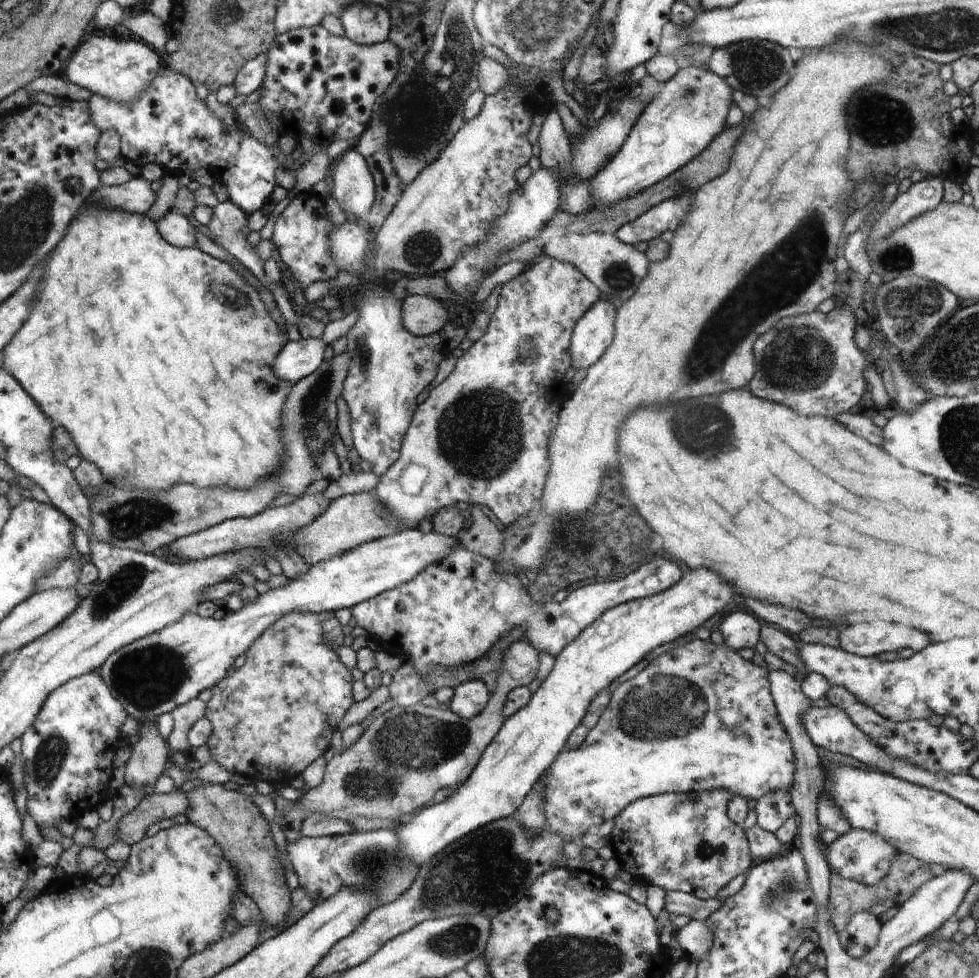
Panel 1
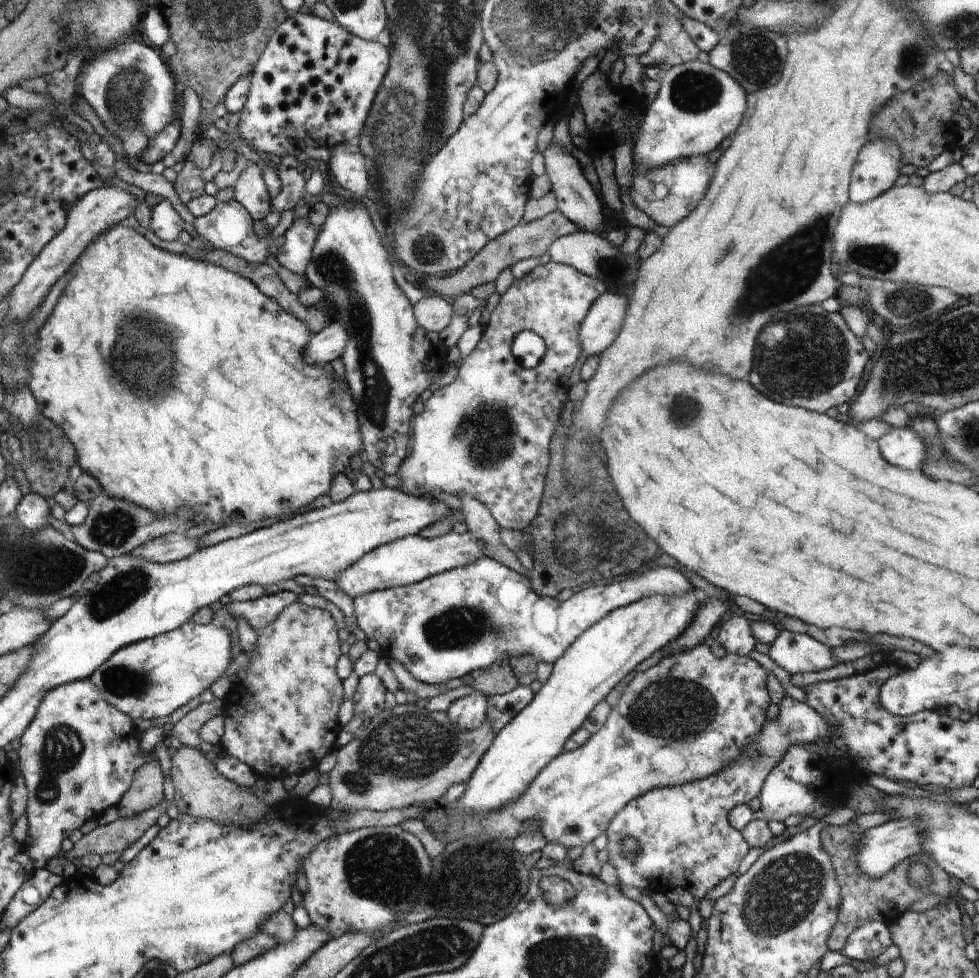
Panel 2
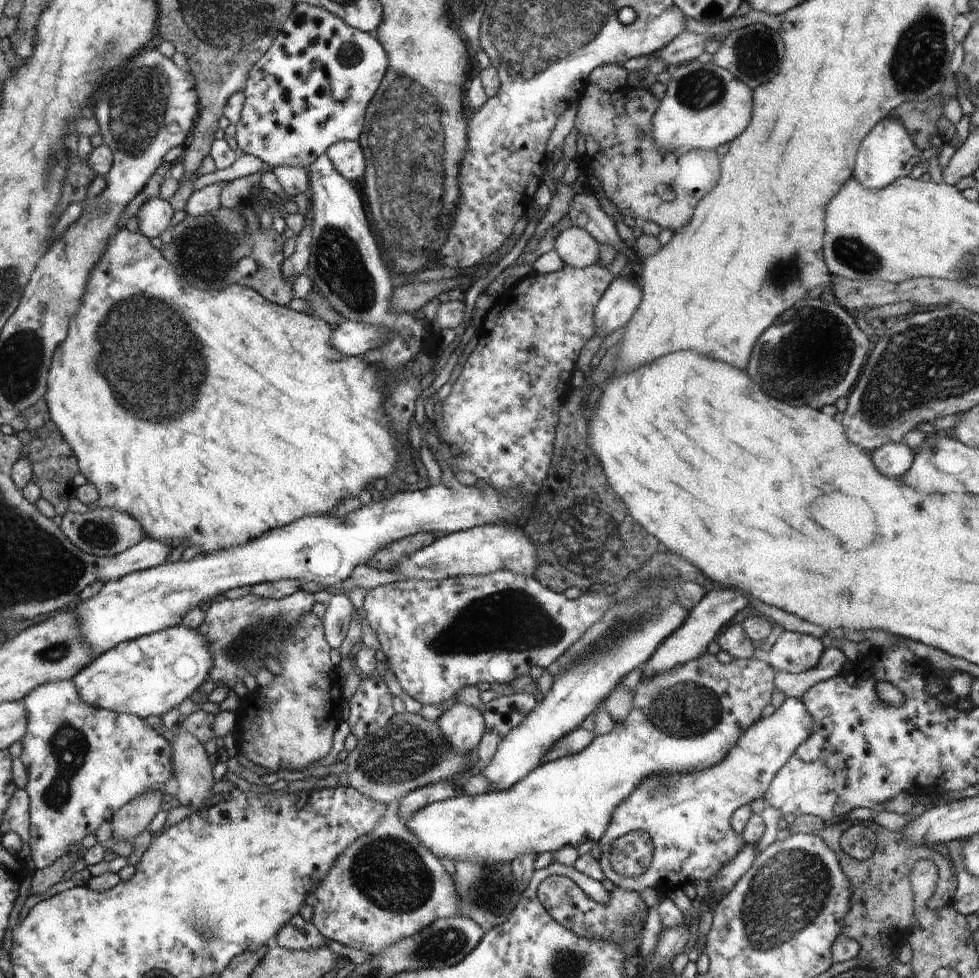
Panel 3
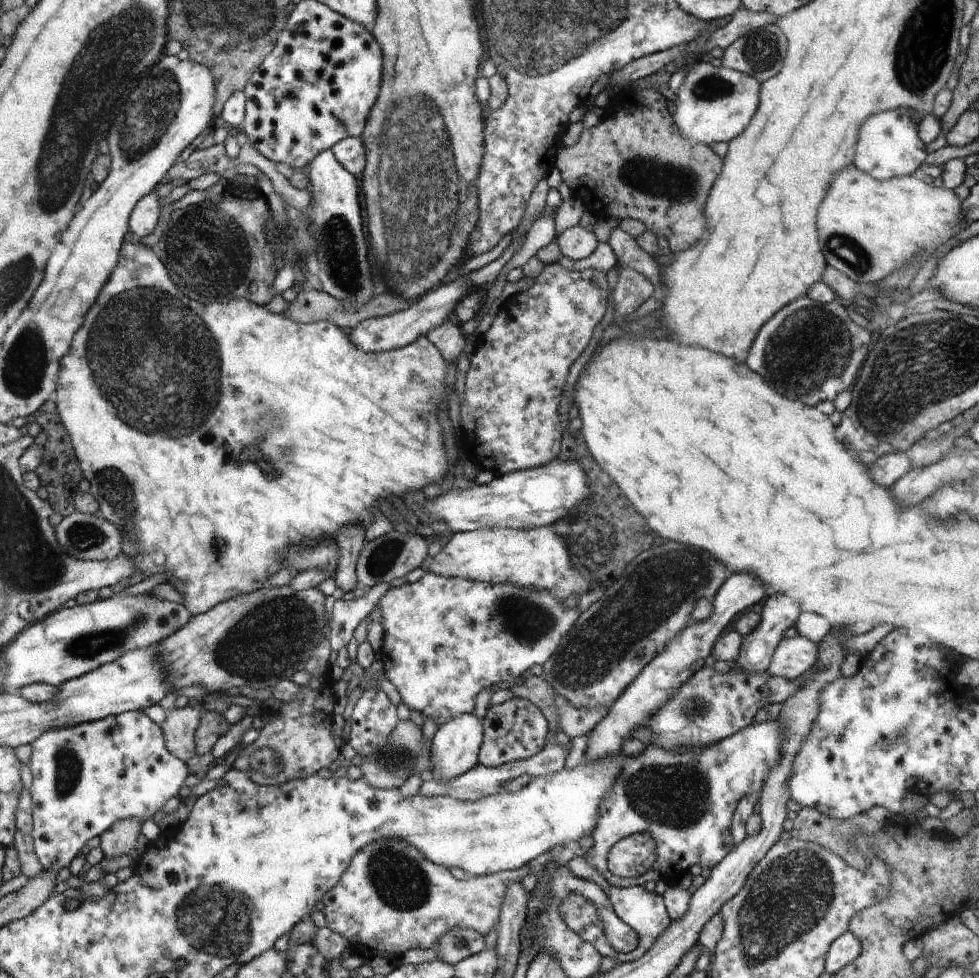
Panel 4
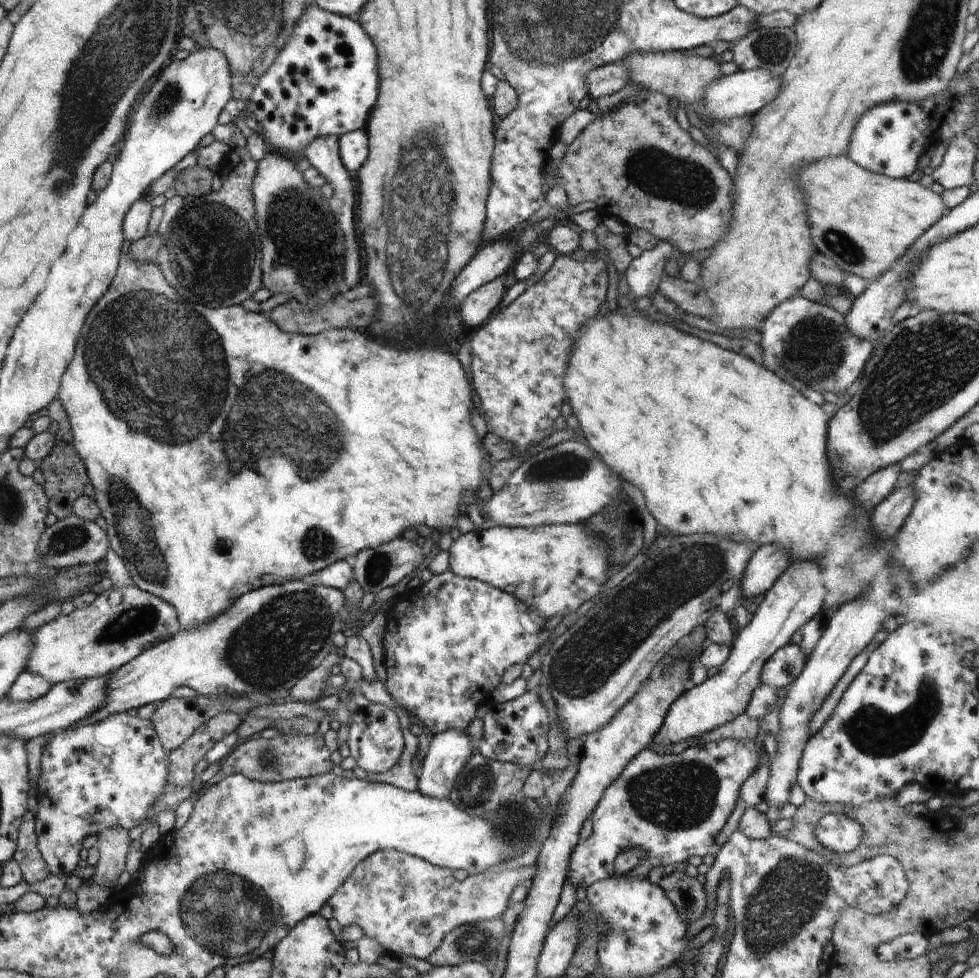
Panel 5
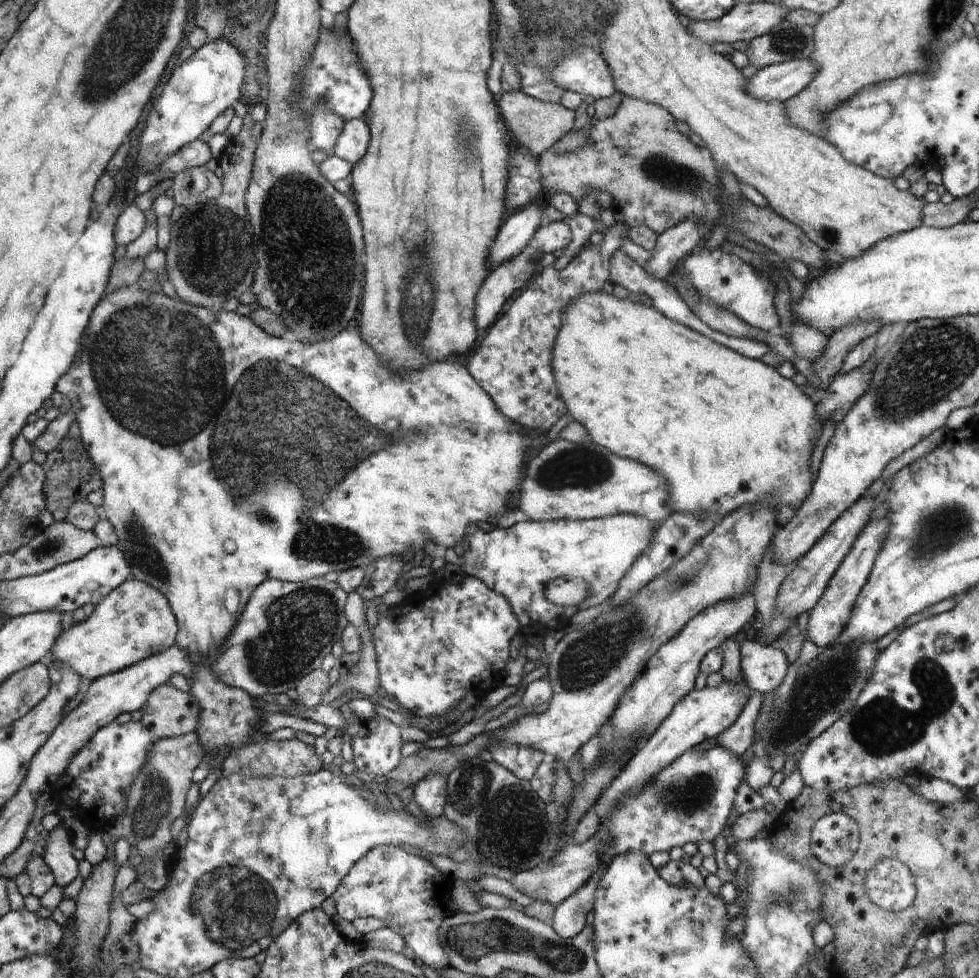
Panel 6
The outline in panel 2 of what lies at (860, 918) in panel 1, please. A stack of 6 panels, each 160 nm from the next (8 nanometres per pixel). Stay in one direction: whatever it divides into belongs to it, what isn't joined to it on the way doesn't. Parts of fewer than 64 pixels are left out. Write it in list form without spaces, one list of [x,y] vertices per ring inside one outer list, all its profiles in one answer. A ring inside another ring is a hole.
[[[872,921],[852,931],[840,952],[850,960],[864,961],[879,956],[891,944],[893,942],[888,925]]]

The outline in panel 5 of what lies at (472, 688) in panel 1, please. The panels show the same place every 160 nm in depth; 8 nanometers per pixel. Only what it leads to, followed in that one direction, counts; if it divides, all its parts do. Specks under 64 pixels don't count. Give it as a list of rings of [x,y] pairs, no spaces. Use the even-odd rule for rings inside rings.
[[[448,729],[434,735],[423,759],[417,791],[427,797],[448,799],[456,776],[472,754],[468,732]]]

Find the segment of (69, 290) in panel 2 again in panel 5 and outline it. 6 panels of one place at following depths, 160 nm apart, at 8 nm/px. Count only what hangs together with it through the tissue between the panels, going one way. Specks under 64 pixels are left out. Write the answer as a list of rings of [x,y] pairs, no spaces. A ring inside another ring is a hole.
[[[127,254],[123,255],[122,262],[119,266],[118,274],[113,278],[112,283],[107,291],[100,297],[96,306],[90,310],[86,322],[84,322],[84,340],[80,340],[80,348],[76,348],[75,358],[71,360],[70,366],[67,368],[66,374],[62,378],[62,386],[59,388],[58,399],[63,404],[65,412],[71,424],[71,431],[73,432],[73,442],[75,444],[78,456],[84,461],[87,468],[87,475],[90,483],[94,486],[96,491],[94,499],[97,502],[98,508],[101,510],[101,515],[107,522],[107,536],[110,540],[110,547],[118,556],[124,561],[126,570],[129,570],[132,577],[133,584],[146,592],[152,593],[157,597],[163,598],[176,608],[180,628],[193,629],[205,625],[215,618],[218,618],[231,607],[231,604],[239,598],[239,596],[246,595],[247,592],[255,591],[266,585],[284,584],[288,581],[300,581],[308,574],[314,574],[321,571],[323,568],[329,567],[338,561],[346,561],[351,556],[358,555],[360,551],[369,548],[376,548],[382,546],[384,543],[390,542],[395,538],[402,536],[402,533],[408,528],[416,529],[419,524],[428,526],[432,531],[442,530],[450,532],[450,529],[458,520],[460,510],[467,506],[468,510],[480,500],[478,497],[478,490],[480,484],[487,482],[489,484],[490,470],[493,464],[490,464],[490,455],[484,446],[480,446],[480,440],[474,432],[472,426],[472,388],[468,384],[468,378],[464,380],[464,370],[460,366],[454,354],[448,358],[448,352],[438,350],[438,347],[433,344],[420,344],[418,348],[410,348],[410,350],[396,350],[396,348],[388,348],[376,340],[368,340],[362,330],[356,329],[331,329],[324,330],[316,335],[303,335],[296,333],[285,333],[274,321],[270,320],[266,314],[248,312],[242,305],[232,305],[229,307],[208,308],[206,305],[196,303],[184,304],[184,298],[180,296],[180,291],[172,286],[166,279],[165,273],[156,263],[136,261],[135,258],[129,257]],[[266,462],[268,464],[276,464],[276,474],[278,476],[266,476]]]

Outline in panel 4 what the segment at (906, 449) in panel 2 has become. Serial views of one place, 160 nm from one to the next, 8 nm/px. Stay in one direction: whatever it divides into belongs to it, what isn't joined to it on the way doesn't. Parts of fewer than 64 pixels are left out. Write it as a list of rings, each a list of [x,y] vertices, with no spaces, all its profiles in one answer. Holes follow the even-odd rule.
[[[905,452],[881,455],[868,467],[875,483],[887,489],[912,468],[911,460]]]

